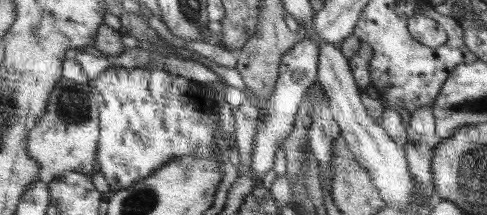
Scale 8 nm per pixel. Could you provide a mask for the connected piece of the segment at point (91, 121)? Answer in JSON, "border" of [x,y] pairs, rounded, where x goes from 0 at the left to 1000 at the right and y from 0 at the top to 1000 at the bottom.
{"border":[[[129,353],[115,381],[97,479],[97,530],[57,623],[57,698],[82,781],[99,781],[113,819],[144,795],[191,809],[197,688],[203,688],[203,493],[181,386],[148,381]]]}

